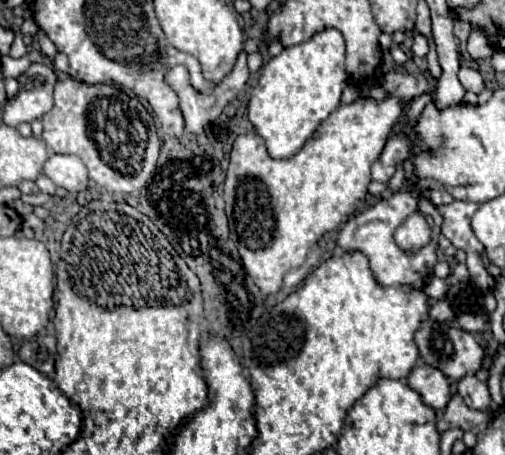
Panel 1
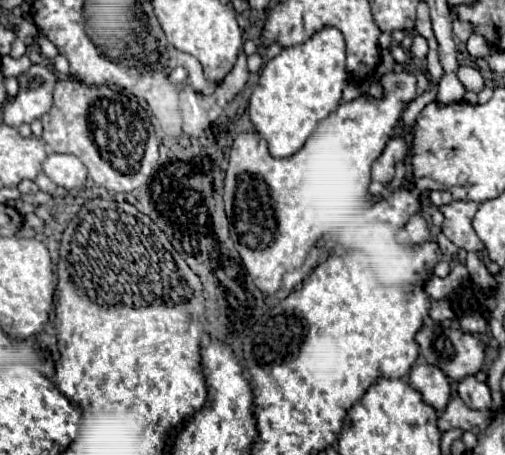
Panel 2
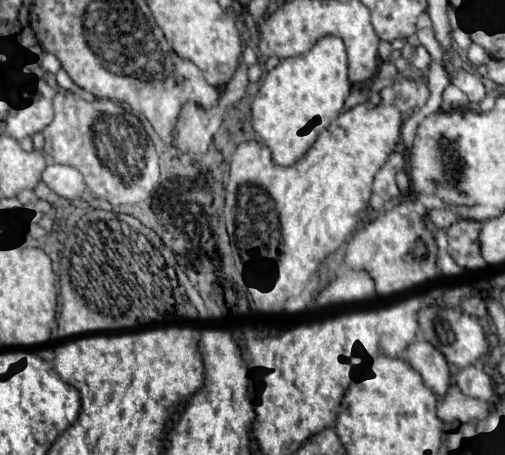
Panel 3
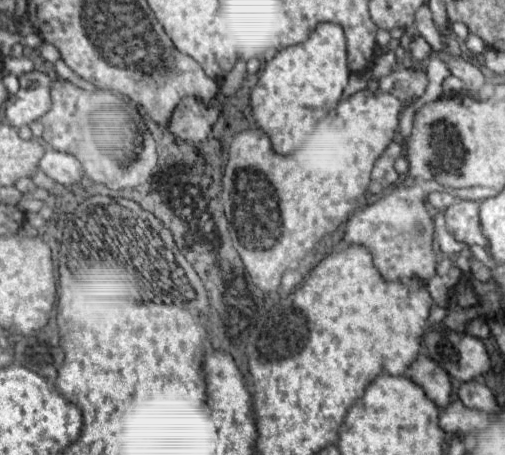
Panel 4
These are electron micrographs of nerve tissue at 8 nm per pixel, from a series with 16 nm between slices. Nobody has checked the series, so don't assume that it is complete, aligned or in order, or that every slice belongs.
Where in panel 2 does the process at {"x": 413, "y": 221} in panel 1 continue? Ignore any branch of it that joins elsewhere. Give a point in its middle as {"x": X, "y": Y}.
{"x": 415, "y": 233}

